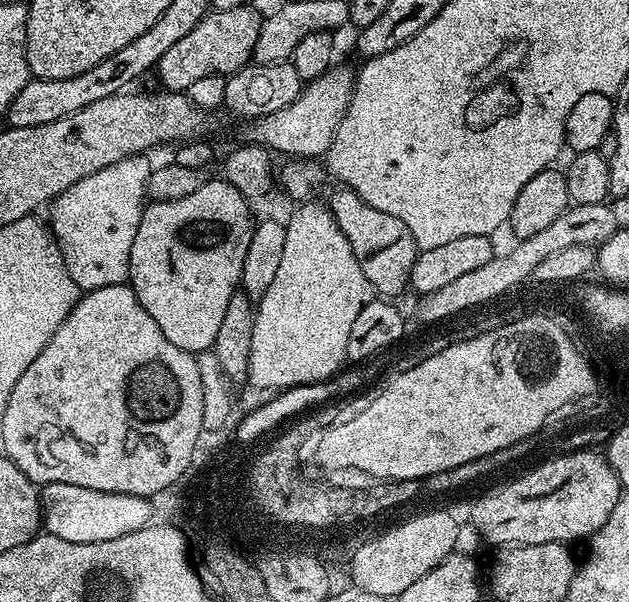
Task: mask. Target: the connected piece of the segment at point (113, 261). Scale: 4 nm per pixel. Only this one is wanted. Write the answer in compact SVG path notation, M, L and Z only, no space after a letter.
M134 154L117 160L117 164L109 164L109 168L77 180L77 184L56 194L50 203L51 235L59 245L69 276L73 276L80 291L121 286L128 281L129 248L133 236L137 236L137 224L141 224L145 209L143 198L148 197L147 181L153 169L149 159L147 154Z

